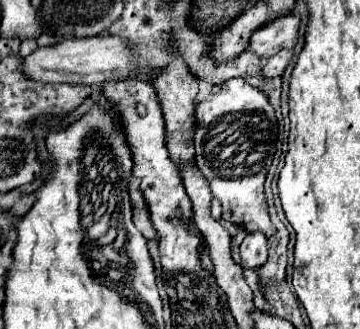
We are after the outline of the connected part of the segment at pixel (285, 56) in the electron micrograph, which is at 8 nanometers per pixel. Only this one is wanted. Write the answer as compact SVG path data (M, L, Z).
M284 49L284 51L276 53L274 57L270 57L270 59L264 61L264 65L262 65L262 75L268 77L268 79L280 77L280 75L284 73L286 65L290 63L290 59L292 59L292 49Z

